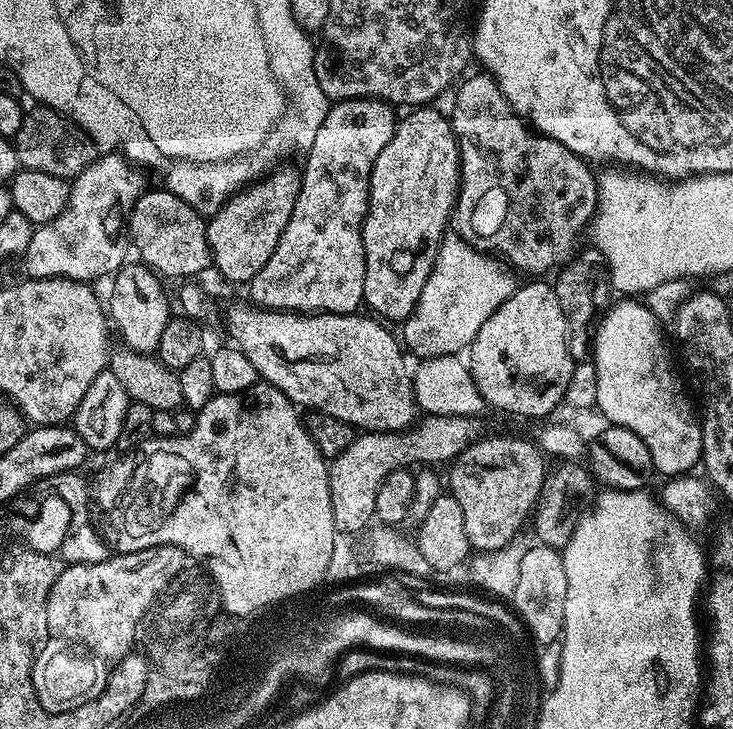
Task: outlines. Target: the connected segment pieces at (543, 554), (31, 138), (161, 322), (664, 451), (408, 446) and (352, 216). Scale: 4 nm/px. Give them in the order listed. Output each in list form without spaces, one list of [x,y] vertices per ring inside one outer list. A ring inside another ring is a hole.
[[[533,543],[533,548],[521,551],[518,580],[510,597],[511,607],[527,629],[527,634],[537,645],[555,644],[564,635],[566,614],[566,566],[557,549]]]
[[[32,106],[25,111],[22,126],[18,126],[18,134],[14,137],[14,147],[21,169],[42,170],[65,178],[75,178],[98,159],[96,144],[74,121],[43,106]]]
[[[135,262],[125,263],[120,271],[111,277],[112,297],[106,300],[106,312],[110,317],[113,329],[120,331],[123,347],[131,352],[143,354],[155,353],[158,341],[162,338],[162,330],[166,330],[166,322],[170,319],[168,302],[164,298],[161,277],[153,272],[147,264]]]
[[[636,298],[621,299],[621,304],[616,304],[608,313],[599,321],[598,327],[594,332],[594,363],[596,365],[596,373],[598,374],[598,398],[596,399],[596,408],[606,416],[612,426],[617,428],[629,428],[634,430],[634,434],[638,434],[638,438],[642,438],[642,442],[646,442],[646,450],[650,450],[650,458],[652,459],[652,467],[657,473],[660,472],[664,478],[678,477],[693,471],[701,463],[702,453],[704,451],[704,430],[701,421],[692,413],[692,408],[688,405],[688,400],[684,397],[684,392],[680,389],[680,384],[676,381],[676,376],[672,373],[672,360],[668,357],[668,348],[664,345],[664,336],[660,333],[662,328],[661,321],[657,320],[656,315],[648,308],[647,303],[641,302]]]
[[[427,415],[407,432],[364,432],[357,435],[342,454],[335,456],[328,470],[330,502],[337,533],[360,534],[369,527],[368,522],[373,521],[376,512],[377,486],[394,469],[410,468],[412,464],[438,466],[436,464],[454,460],[473,439],[472,424],[469,417]]]
[[[368,192],[348,196],[338,208],[330,202],[328,210],[298,206],[298,210],[292,211],[278,246],[274,246],[274,254],[270,254],[270,262],[250,282],[253,305],[278,312],[352,314],[364,304],[366,254],[364,239],[360,237],[364,216],[358,212],[358,206],[352,212],[350,204],[368,204]]]

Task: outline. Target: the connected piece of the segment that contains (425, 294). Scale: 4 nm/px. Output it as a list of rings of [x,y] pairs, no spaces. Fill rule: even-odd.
[[[455,243],[441,244],[436,264],[430,278],[426,278],[426,286],[422,286],[416,308],[402,324],[403,347],[411,355],[413,352],[417,358],[451,356],[462,353],[460,351],[463,348],[465,351],[482,326],[482,312],[498,310],[498,306],[502,306],[502,302],[506,302],[506,298],[510,298],[514,291],[514,283],[495,259],[476,251],[468,244]],[[434,311],[445,314],[444,318],[433,319],[431,316]]]

